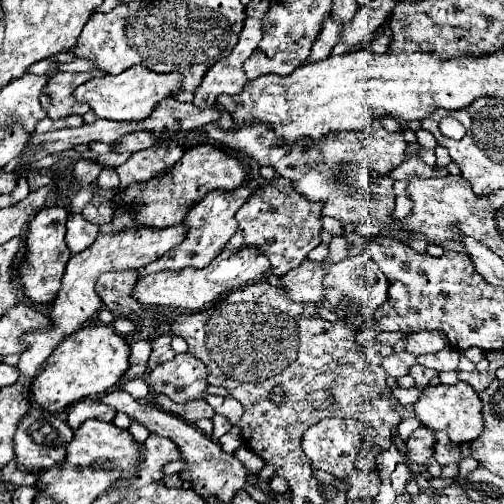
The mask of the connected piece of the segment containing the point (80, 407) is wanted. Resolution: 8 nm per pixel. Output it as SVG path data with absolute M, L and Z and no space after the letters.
M83 399L83 401L77 401L71 411L69 411L69 427L71 429L77 429L83 421L87 419L99 419L99 421L113 421L113 417L117 415L115 409L107 407L105 403L101 403L99 399Z

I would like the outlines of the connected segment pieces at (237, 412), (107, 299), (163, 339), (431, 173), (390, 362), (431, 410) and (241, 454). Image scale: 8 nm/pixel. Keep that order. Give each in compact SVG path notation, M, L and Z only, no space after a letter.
M208 395L206 401L213 407L215 413L227 417L234 426L243 415L243 406L239 401L232 397L222 397L217 395Z
M135 269L111 271L99 275L99 283L95 287L109 311L113 311L115 315L137 317L141 313L141 305L131 297L137 279L139 273Z
M161 335L153 339L153 351L147 363L147 371L151 371L153 367L157 367L159 363L165 363L167 359L173 359L175 351L171 349L171 335Z
M414 155L394 169L389 174L389 177L391 177L394 181L398 181L411 179L415 175L421 178L439 178L446 177L449 173L445 168L428 166L417 155Z
M403 351L403 353L393 353L389 357L383 359L383 369L387 375L391 377L401 377L401 375L407 375L409 373L409 367L415 365L415 355Z
M459 381L457 385L427 385L415 403L415 417L429 429L445 431L455 443L471 443L483 431L481 399L465 381Z
M239 447L237 451L235 451L235 457L245 465L245 469L247 471L251 471L251 473L257 473L257 471L261 471L261 467L265 465L261 459L259 459L259 455L255 455L251 449L247 449L247 447Z

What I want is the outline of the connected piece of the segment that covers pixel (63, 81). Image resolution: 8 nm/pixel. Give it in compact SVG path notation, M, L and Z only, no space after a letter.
M87 71L84 73L59 72L47 81L47 91L43 91L43 109L51 119L59 119L71 113L85 115L91 107L87 103L75 101L73 91L89 81L91 77L101 76L103 72Z

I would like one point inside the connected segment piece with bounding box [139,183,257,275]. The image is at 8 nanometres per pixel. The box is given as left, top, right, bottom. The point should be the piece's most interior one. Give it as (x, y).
(211, 222)

